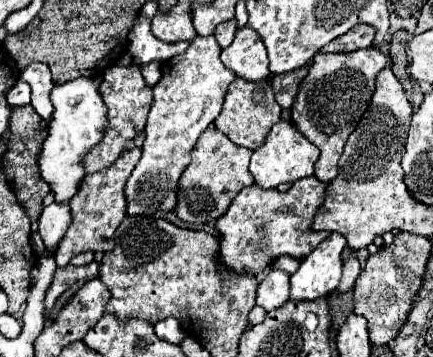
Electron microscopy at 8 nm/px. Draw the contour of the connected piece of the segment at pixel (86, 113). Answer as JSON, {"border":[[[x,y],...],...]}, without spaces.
{"border":[[[80,77],[76,81],[68,81],[64,85],[54,87],[50,93],[54,113],[48,123],[48,135],[38,155],[38,167],[40,167],[40,177],[44,177],[44,181],[50,185],[56,203],[72,201],[72,197],[80,189],[82,179],[86,177],[84,171],[86,153],[92,147],[96,147],[106,135],[108,109],[98,91],[100,83],[102,83],[100,77]]]}

